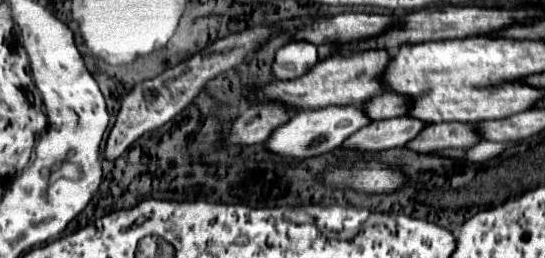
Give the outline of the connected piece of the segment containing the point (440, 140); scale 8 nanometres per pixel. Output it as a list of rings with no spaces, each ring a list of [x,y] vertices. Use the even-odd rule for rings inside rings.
[[[442,122],[442,124],[430,124],[418,134],[418,138],[410,140],[406,148],[414,152],[434,152],[444,148],[470,148],[472,144],[480,142],[480,136],[474,134],[472,124],[462,122]]]

